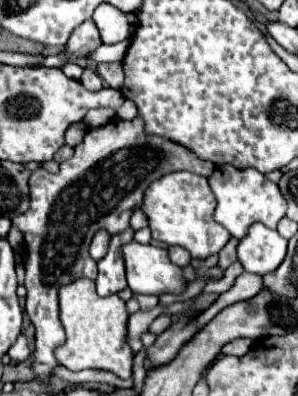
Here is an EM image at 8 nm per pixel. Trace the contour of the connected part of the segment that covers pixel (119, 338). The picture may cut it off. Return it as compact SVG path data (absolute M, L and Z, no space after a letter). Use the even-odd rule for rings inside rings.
M89 278L73 280L71 284L59 290L59 312L67 334L65 344L57 346L55 350L55 358L59 364L63 364L73 372L85 368L101 368L117 374L119 378L131 378L135 354L127 344L129 312L127 304L117 294L101 298L95 292L93 280Z

